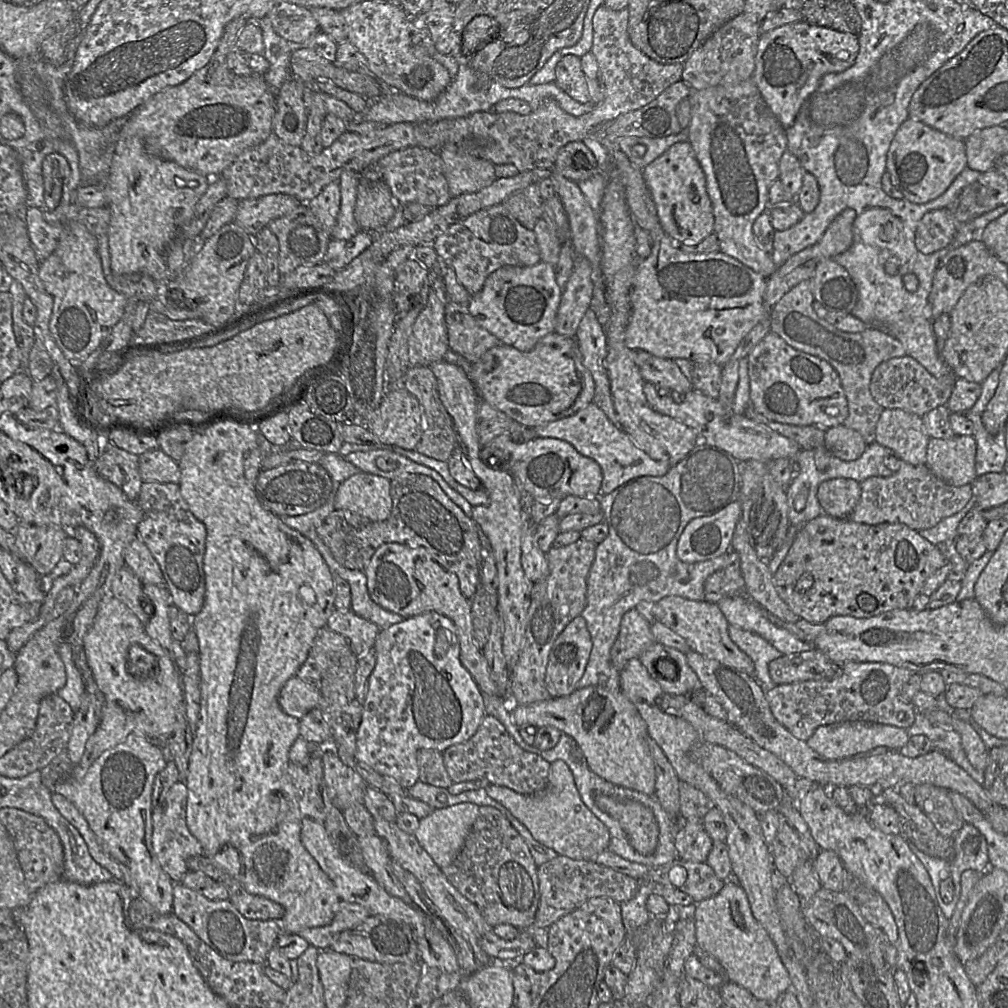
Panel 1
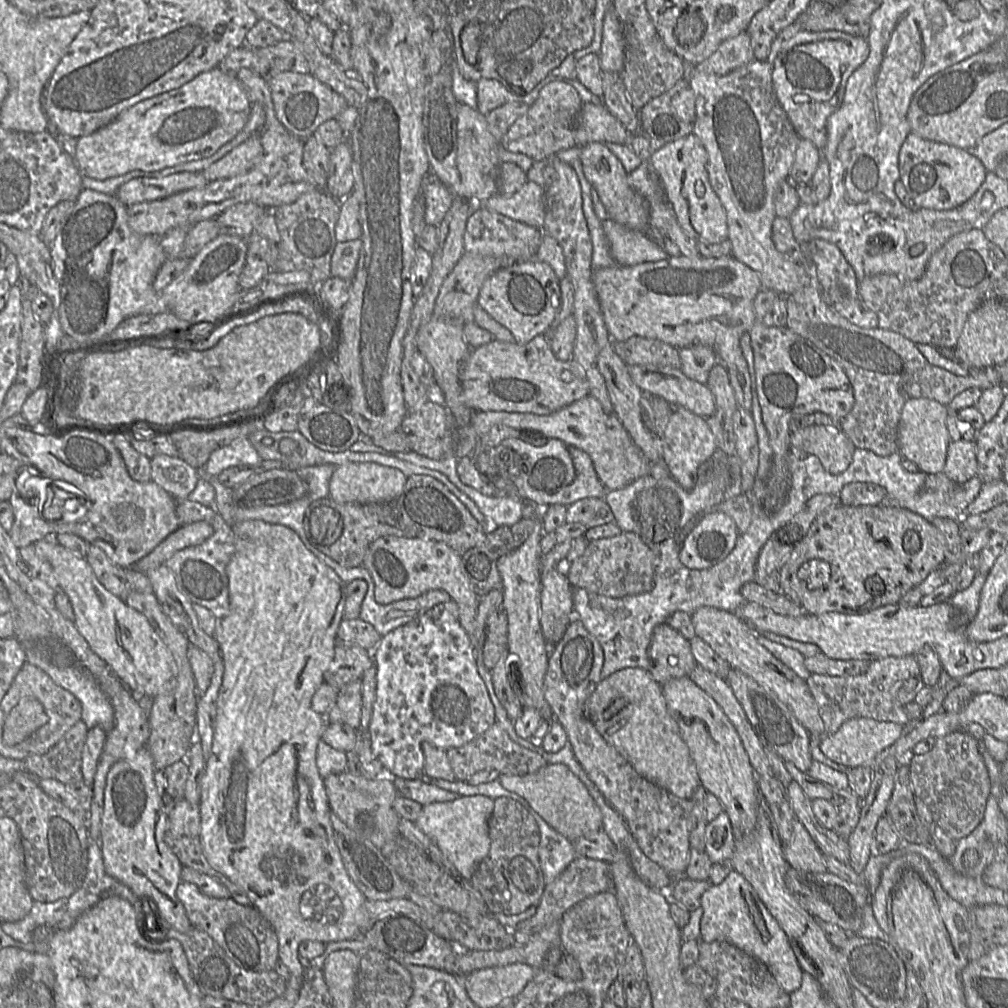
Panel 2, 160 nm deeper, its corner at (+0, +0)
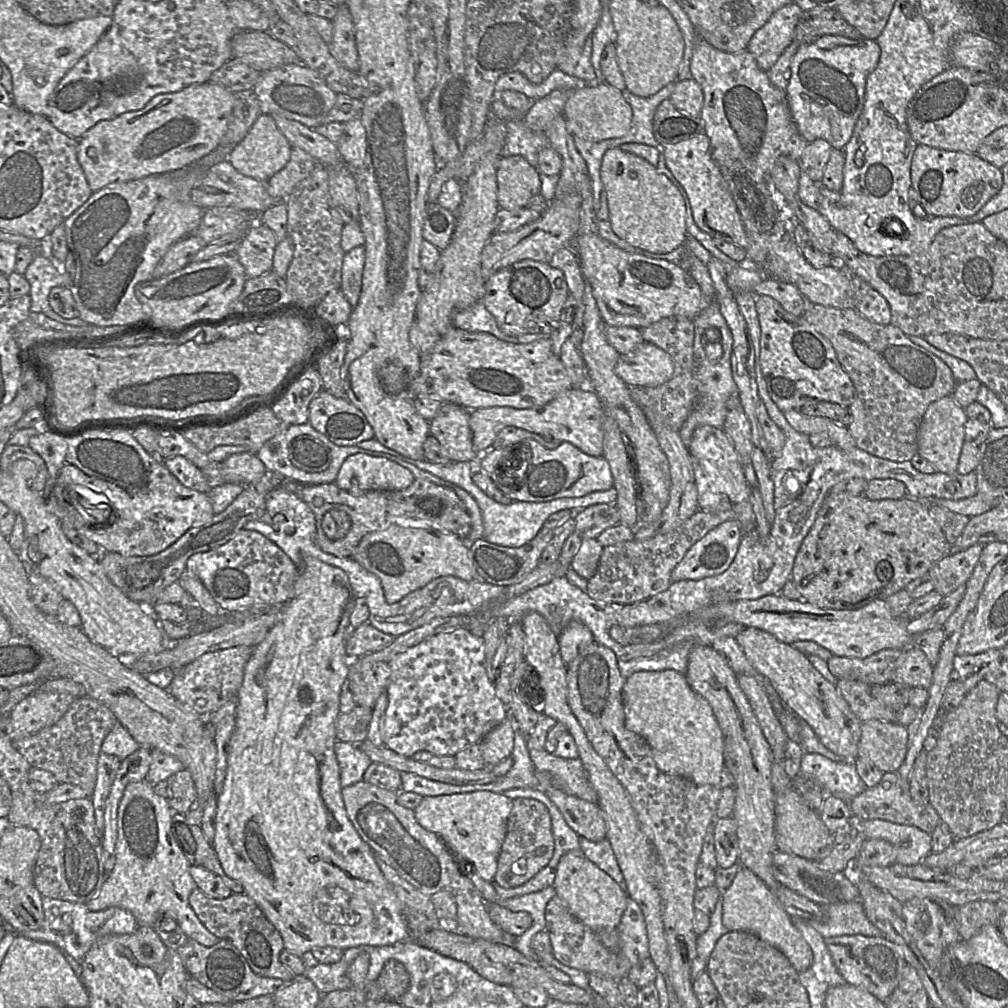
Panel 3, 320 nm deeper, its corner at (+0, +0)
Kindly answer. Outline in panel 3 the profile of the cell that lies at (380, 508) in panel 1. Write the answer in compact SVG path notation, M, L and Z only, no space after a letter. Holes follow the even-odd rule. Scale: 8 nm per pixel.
M350 455L342 464L335 484L351 494L403 490L415 480L411 471L383 457Z

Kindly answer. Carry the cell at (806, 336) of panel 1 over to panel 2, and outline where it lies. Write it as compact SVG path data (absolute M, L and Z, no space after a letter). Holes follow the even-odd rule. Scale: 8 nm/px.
M809 284L784 297L787 307L786 327L833 358L843 368L852 384L855 403L841 420L841 431L857 448L870 450L883 457L898 452L898 427L903 407L908 400L904 385L913 374L928 364L916 344L894 331L880 327L862 328L851 323L827 303L817 284Z

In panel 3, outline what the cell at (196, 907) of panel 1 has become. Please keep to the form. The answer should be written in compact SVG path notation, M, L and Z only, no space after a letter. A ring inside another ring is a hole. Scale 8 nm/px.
M197 888L189 896L189 904L207 930L219 940L224 940L233 945L256 975L277 978L285 982L292 981L297 977L279 960L279 955L284 949L281 934L245 893L232 893L230 897L219 900L207 897Z

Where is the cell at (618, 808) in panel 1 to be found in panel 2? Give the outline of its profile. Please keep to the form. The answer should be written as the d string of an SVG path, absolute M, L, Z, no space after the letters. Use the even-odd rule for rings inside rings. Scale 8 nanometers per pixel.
M574 617L568 625L563 638L555 646L551 646L544 679L544 696L554 713L555 719L564 727L568 736L568 744L588 778L595 784L609 805L621 816L641 851L662 867L674 881L685 875L689 863L691 847L688 819L691 811L691 801L690 799L679 798L639 775L630 762L616 748L605 741L587 717L585 704L602 680L603 663L604 652L601 645L587 631L582 621Z

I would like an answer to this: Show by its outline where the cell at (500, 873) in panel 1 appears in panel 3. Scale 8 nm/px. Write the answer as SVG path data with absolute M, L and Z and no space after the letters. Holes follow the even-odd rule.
M530 798L513 799L493 882L502 888L512 888L524 884L549 863L553 850L554 838L551 819L546 806Z

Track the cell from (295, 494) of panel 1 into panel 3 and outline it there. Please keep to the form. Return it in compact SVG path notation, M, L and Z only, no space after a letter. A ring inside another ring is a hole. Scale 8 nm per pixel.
M266 471L257 482L246 485L224 511L215 514L205 524L190 528L164 551L151 556L124 556L105 552L99 558L99 564L109 580L129 599L150 610L155 605L157 596L169 585L178 582L185 573L186 562L190 556L224 545L243 529L245 523L260 519L265 513L266 495L284 480L286 478L279 472Z

